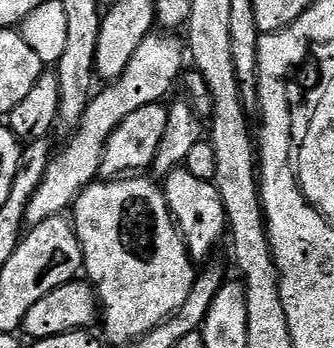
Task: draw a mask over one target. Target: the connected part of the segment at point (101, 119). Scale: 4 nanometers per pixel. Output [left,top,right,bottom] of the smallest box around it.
[26,34,186,225]

